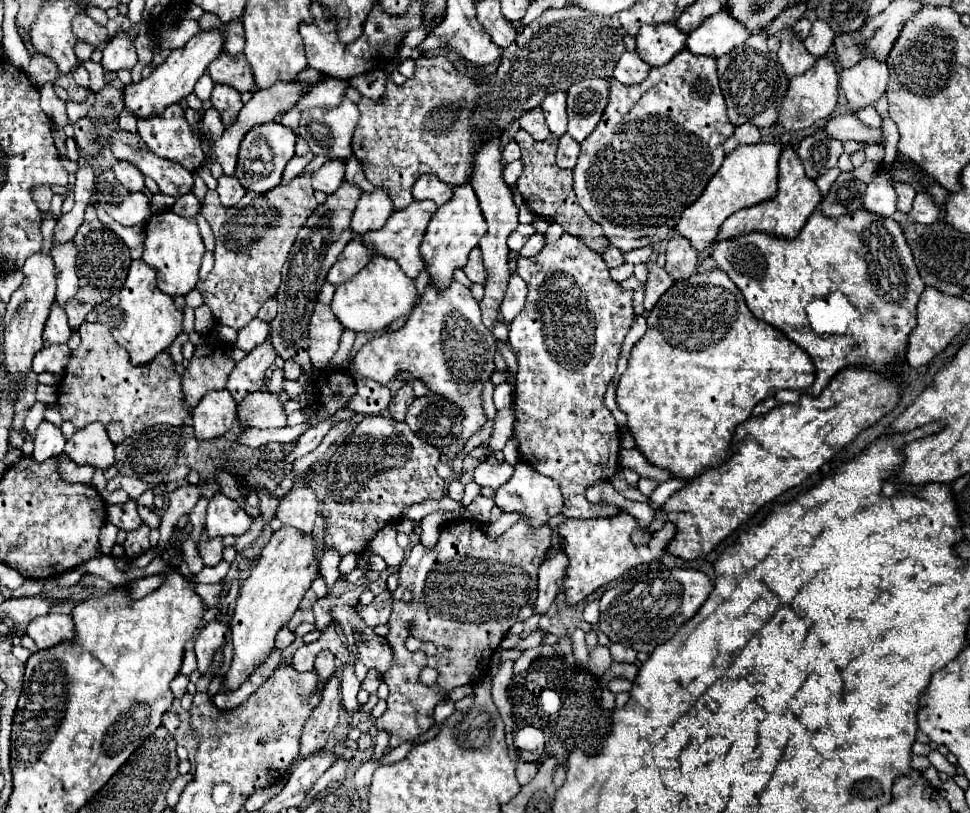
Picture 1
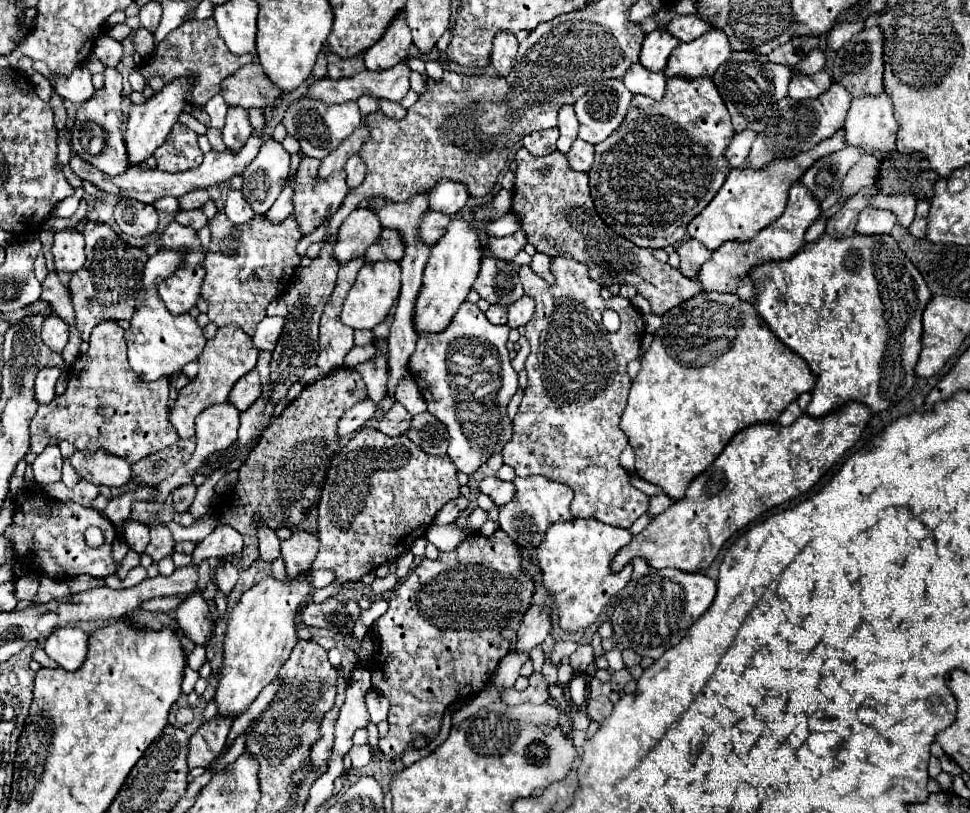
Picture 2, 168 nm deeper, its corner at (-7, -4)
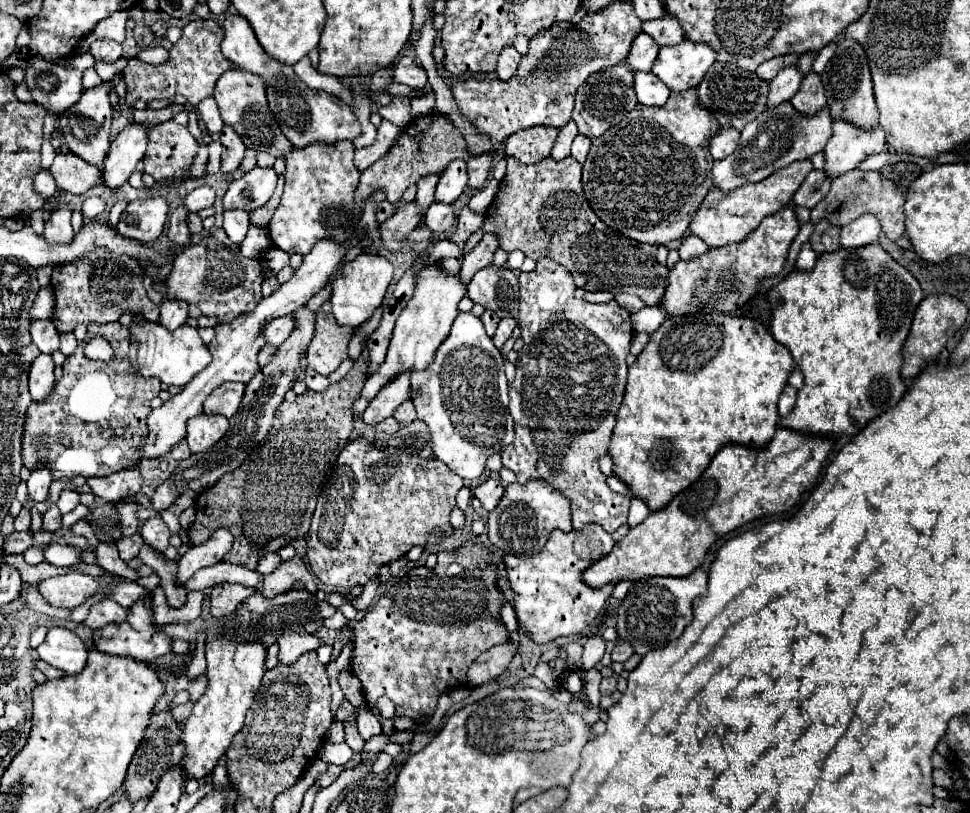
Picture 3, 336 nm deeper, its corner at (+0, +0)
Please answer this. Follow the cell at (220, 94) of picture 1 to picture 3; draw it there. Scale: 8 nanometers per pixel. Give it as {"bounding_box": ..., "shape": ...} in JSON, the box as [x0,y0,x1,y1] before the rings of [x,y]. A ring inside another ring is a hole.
{"bounding_box":[220,125,246,173],"shape":[[[230,125],[222,127],[220,143],[222,143],[222,173],[232,173],[244,159],[246,147],[244,147],[240,135]]]}

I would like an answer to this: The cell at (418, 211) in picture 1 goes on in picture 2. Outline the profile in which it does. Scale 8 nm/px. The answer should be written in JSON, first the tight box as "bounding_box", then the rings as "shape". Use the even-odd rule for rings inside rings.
{"bounding_box":[419,211,451,245],"shape":[[[429,211],[421,217],[421,229],[419,229],[419,239],[427,245],[435,245],[435,241],[439,241],[439,237],[443,237],[443,233],[447,231],[451,217],[443,215],[443,213],[435,213]]]}

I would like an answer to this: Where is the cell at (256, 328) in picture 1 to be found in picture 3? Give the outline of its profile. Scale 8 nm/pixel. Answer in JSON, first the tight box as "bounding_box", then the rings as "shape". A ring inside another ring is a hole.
{"bounding_box":[262,315,292,345],"shape":[[[284,315],[284,317],[278,317],[278,319],[272,319],[268,325],[264,325],[264,333],[262,337],[270,343],[270,345],[280,345],[288,333],[292,331],[292,315]]]}

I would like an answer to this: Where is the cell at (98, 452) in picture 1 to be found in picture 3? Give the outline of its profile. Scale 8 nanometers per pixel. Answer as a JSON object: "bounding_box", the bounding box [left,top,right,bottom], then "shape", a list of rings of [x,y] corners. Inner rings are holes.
{"bounding_box":[88,469,142,503],"shape":[[[124,469],[108,477],[90,477],[88,485],[92,487],[92,493],[96,497],[116,503],[116,501],[134,497],[142,487],[142,477],[138,469]]]}

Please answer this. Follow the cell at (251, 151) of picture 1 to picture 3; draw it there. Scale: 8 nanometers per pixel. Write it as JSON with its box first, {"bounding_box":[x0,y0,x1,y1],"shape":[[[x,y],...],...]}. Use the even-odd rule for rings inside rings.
{"bounding_box":[224,167,276,213],"shape":[[[254,167],[244,173],[244,177],[230,183],[224,195],[224,209],[242,209],[246,213],[256,211],[266,205],[276,187],[274,167]]]}

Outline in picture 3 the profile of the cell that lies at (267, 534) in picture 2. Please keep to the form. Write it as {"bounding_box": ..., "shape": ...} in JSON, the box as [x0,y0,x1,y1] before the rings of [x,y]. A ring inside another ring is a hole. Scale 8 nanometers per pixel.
{"bounding_box":[258,553,282,575],"shape":[[[266,553],[266,555],[262,555],[260,557],[260,561],[258,561],[258,573],[262,573],[262,575],[268,575],[274,567],[276,567],[276,563],[280,563],[282,559],[280,559],[280,555],[278,553]]]}

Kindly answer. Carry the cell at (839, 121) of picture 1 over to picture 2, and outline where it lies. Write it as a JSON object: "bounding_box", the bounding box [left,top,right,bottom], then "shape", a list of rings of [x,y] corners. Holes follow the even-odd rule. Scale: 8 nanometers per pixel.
{"bounding_box":[687,129,845,251],"shape":[[[839,129],[839,133],[835,133],[831,139],[819,143],[815,149],[811,149],[807,153],[801,153],[799,157],[785,159],[785,161],[783,159],[773,161],[769,167],[765,167],[761,171],[731,169],[727,181],[723,183],[723,189],[719,189],[719,193],[713,197],[711,205],[707,205],[707,209],[689,223],[687,233],[693,239],[701,241],[711,251],[725,241],[737,241],[737,243],[749,241],[763,227],[771,225],[777,217],[783,215],[785,205],[787,205],[789,187],[801,179],[801,175],[807,171],[807,167],[811,167],[819,157],[831,155],[843,147],[845,147],[845,137],[843,137],[843,129]]]}

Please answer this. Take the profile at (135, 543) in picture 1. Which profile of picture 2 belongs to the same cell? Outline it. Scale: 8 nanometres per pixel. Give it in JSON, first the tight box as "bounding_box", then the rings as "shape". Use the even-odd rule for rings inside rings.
{"bounding_box":[145,523,175,563],"shape":[[[161,523],[159,525],[151,525],[149,529],[151,529],[151,541],[149,541],[145,553],[157,563],[159,559],[163,559],[163,557],[173,553],[175,541],[171,537],[171,531],[165,525],[161,525]]]}

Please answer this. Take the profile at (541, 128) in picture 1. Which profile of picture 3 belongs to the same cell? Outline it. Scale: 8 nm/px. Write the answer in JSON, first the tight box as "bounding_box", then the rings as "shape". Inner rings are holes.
{"bounding_box":[504,127,558,163],"shape":[[[532,127],[512,133],[506,141],[504,153],[516,157],[522,163],[536,163],[540,157],[548,157],[558,137],[554,127]]]}

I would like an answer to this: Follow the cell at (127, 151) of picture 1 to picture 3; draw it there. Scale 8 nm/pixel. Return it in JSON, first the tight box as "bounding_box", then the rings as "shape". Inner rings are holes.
{"bounding_box":[184,185,216,213],"shape":[[[204,185],[204,187],[198,187],[198,189],[194,189],[192,193],[186,195],[184,207],[186,207],[188,211],[196,211],[196,213],[198,213],[200,209],[210,207],[210,205],[214,203],[214,197],[216,197],[214,189],[208,187],[208,185]]]}

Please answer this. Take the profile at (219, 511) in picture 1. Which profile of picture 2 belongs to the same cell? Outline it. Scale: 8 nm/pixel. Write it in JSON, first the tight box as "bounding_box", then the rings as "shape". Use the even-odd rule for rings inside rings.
{"bounding_box":[191,525,243,567],"shape":[[[221,525],[209,537],[205,537],[201,543],[197,543],[191,557],[193,557],[193,565],[199,567],[205,559],[239,555],[241,549],[243,549],[241,533],[237,533],[229,525]]]}

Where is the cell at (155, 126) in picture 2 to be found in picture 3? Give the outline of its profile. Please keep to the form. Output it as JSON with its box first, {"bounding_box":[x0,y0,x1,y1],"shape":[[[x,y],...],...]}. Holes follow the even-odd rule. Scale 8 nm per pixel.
{"bounding_box":[104,123,148,189],"shape":[[[128,123],[118,137],[110,143],[110,151],[104,163],[104,185],[110,189],[128,181],[136,165],[144,159],[148,147],[148,125]]]}

